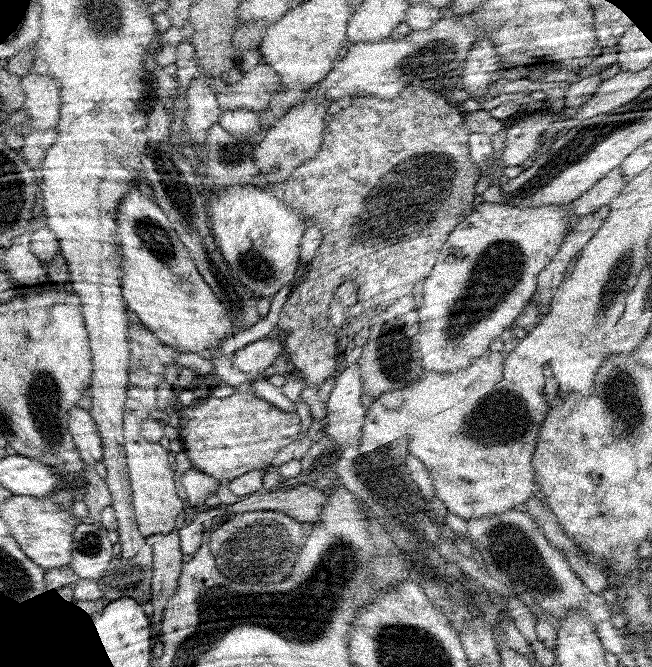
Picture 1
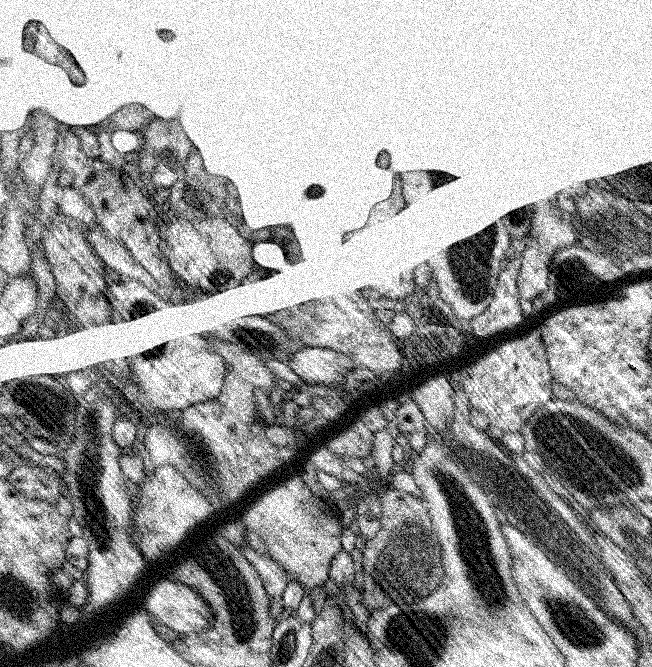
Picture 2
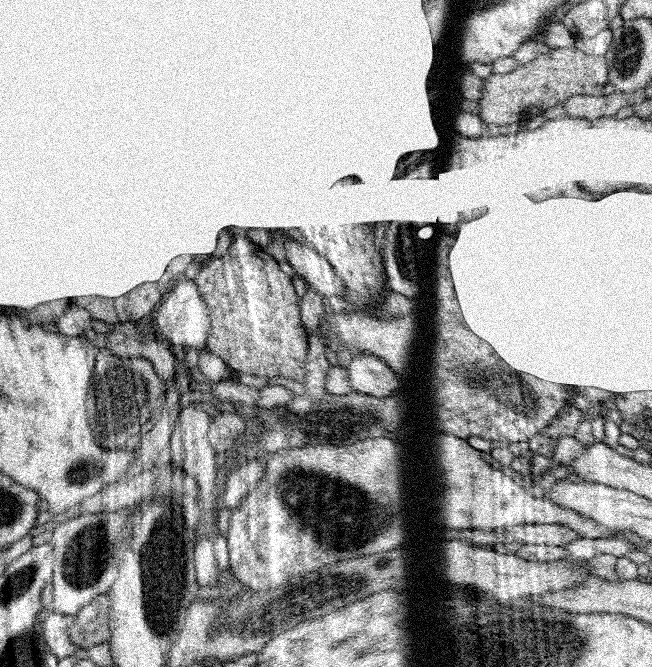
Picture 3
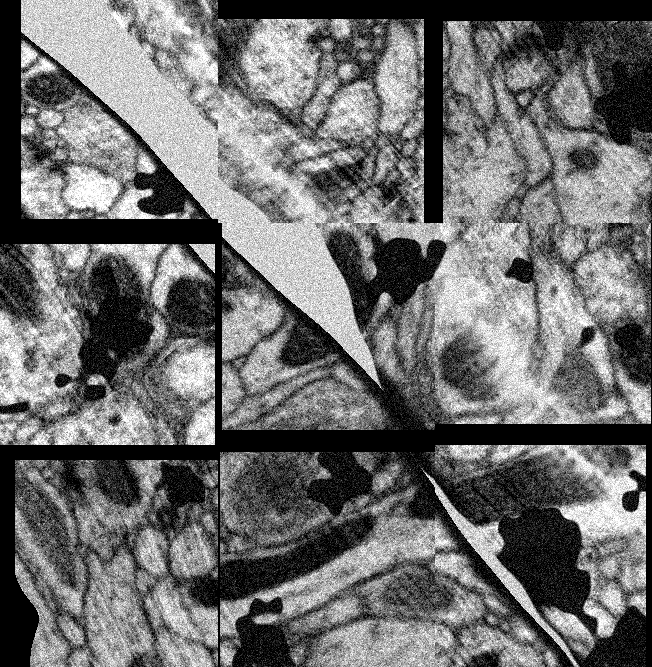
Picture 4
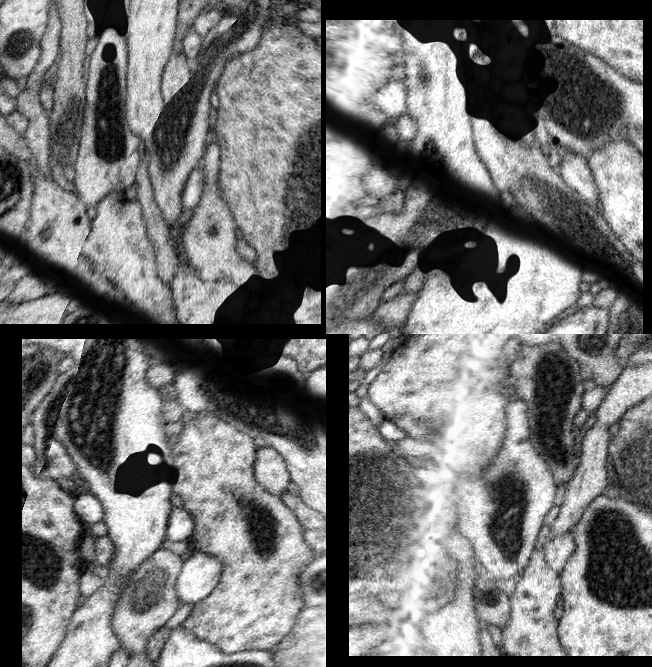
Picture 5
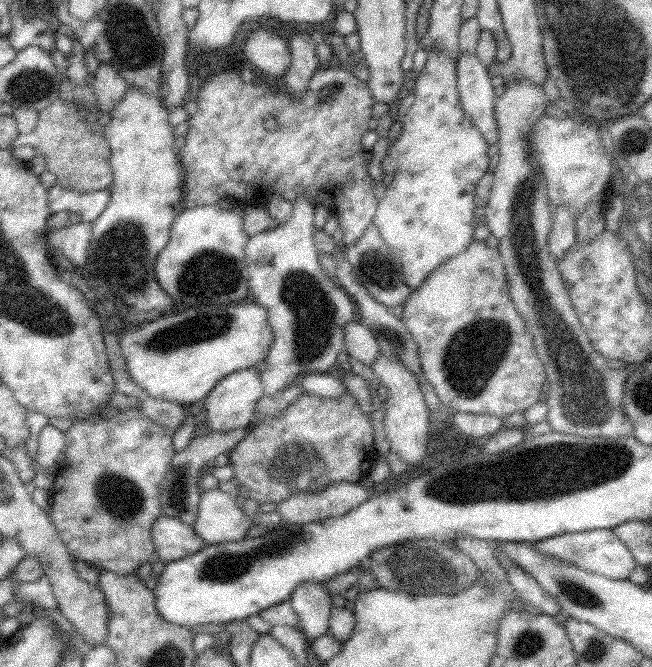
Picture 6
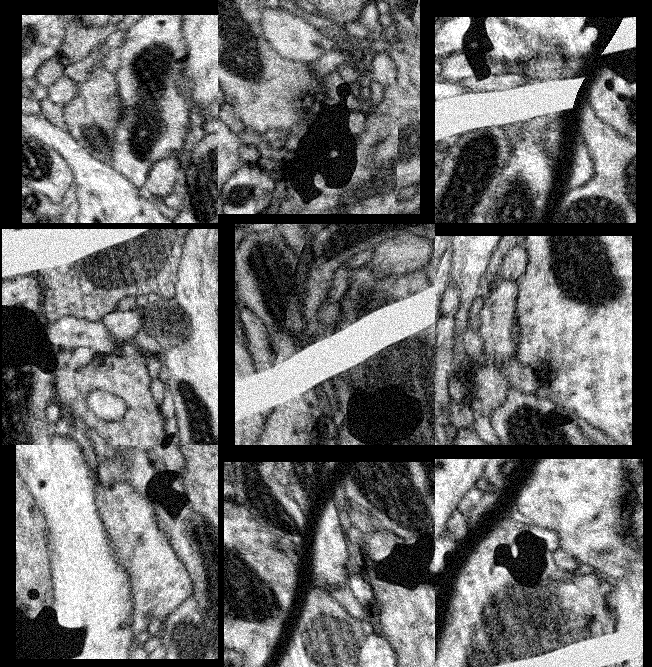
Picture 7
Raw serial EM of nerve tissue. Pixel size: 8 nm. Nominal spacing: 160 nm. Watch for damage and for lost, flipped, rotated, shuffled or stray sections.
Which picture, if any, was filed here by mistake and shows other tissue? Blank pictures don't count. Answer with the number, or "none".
none

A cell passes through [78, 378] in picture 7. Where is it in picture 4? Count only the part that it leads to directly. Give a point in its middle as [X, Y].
[294, 480]

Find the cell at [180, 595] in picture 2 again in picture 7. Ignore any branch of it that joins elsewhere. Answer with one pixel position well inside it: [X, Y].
[377, 659]

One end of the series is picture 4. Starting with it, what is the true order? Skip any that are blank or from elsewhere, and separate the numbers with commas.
4, 6, 3, 1, 2, 5, 7

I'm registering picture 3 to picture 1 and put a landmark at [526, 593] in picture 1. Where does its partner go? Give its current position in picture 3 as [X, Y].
[187, 642]

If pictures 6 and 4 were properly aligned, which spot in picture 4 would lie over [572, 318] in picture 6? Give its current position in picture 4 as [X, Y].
[586, 296]

